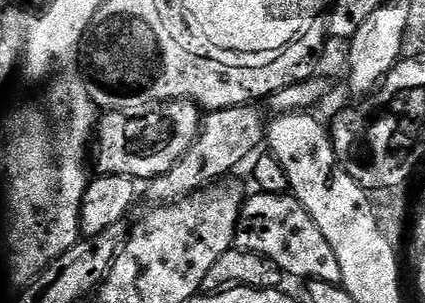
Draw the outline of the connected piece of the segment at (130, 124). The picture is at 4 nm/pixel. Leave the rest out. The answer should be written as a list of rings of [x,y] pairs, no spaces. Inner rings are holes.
[[[173,99],[170,103],[158,104],[146,113],[129,116],[120,111],[104,114],[98,120],[97,130],[93,135],[93,163],[99,166],[99,175],[130,175],[136,181],[150,181],[158,175],[165,174],[181,157],[185,157],[187,150],[199,135],[201,126],[201,109],[188,99]]]

